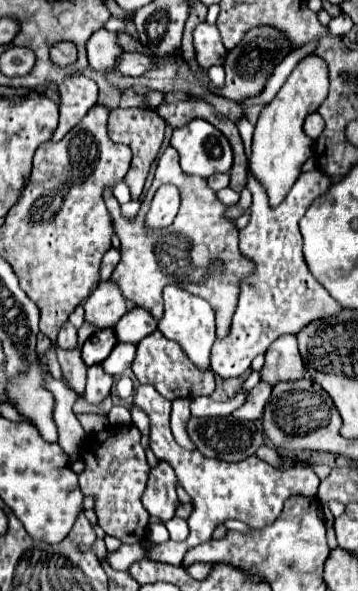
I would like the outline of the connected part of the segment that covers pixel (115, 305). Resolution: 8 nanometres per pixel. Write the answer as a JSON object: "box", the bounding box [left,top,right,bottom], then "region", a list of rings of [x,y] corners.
{"box":[84,281,126,329],"region":[[[106,281],[100,283],[84,303],[84,319],[96,329],[112,329],[126,313],[126,299],[120,289]]]}

